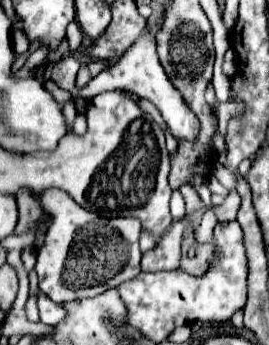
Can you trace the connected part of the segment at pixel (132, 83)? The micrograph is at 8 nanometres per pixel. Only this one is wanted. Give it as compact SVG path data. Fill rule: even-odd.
M154 18L148 22L146 26L146 32L138 38L138 44L134 44L118 62L110 64L108 68L104 68L90 84L86 84L82 90L78 90L78 94L84 98L84 100L90 100L94 98L96 94L102 94L102 92L110 92L110 90L130 90L134 94L138 94L140 98L146 98L150 100L162 114L164 122L168 124L172 136L176 140L194 140L200 132L200 122L196 118L196 114L186 106L182 94L176 90L176 86L170 82L170 78L166 76L160 60L158 60L158 54L156 54L156 44L154 44L154 32L158 30L158 24L162 24L162 18Z

